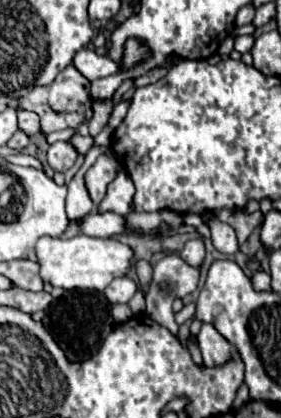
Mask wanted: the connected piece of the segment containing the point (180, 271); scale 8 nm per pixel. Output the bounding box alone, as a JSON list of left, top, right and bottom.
[145,255,199,335]

